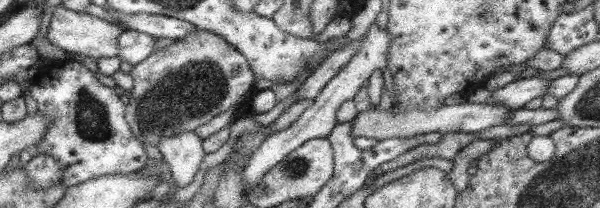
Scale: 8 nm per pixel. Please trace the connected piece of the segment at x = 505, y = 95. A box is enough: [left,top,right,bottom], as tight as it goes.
[486,75,553,110]

